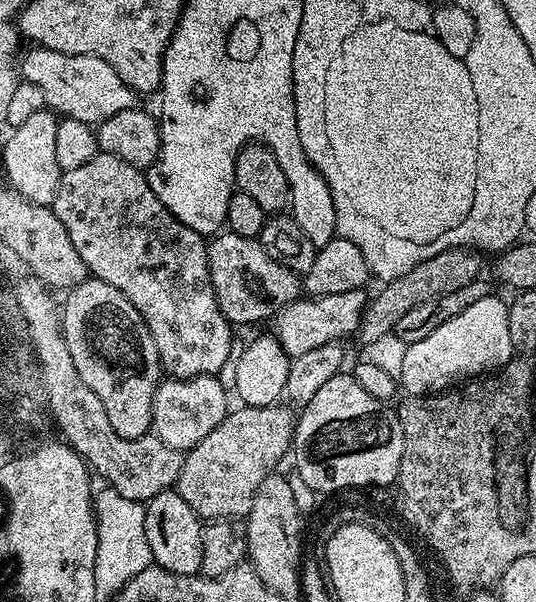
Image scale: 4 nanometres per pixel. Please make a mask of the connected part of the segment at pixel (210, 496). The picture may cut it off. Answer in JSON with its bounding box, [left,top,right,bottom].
[175,402,295,521]

